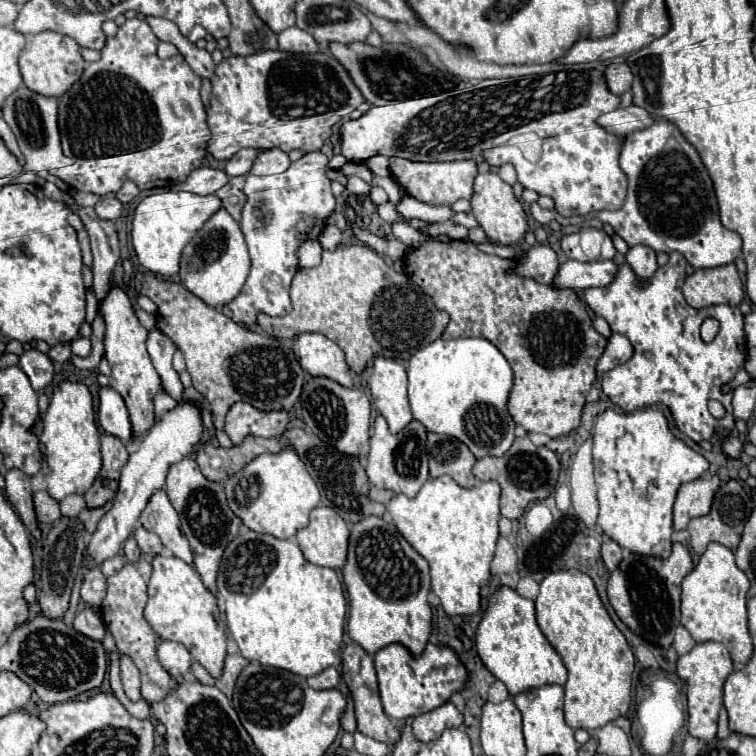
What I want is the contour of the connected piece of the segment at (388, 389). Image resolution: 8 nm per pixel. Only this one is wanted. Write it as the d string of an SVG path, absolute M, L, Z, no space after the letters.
M376 357L370 375L370 395L380 415L388 421L390 431L398 433L412 421L408 395L406 395L406 369L394 359Z

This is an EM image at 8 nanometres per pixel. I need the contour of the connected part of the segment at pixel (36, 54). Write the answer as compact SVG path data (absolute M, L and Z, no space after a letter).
M42 31L30 37L26 47L20 53L20 71L24 85L40 95L48 97L60 97L64 91L68 91L82 75L82 55L80 47L72 37L66 37L56 31Z

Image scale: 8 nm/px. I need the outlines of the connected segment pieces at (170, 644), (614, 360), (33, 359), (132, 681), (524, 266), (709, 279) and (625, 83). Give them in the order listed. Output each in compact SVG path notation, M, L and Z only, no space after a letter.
M162 641L158 645L158 661L160 665L174 677L182 679L186 673L190 673L192 665L192 655L182 643L174 641Z
M612 333L612 335L608 337L608 345L606 345L602 357L598 359L596 369L598 369L600 373L610 371L610 369L614 369L618 363L624 363L626 359L630 359L632 353L634 353L634 349L630 347L630 341L628 341L624 335L620 335L620 333Z
M30 349L20 355L20 369L28 375L34 391L40 391L52 383L54 377L52 361L46 353L40 353L38 349Z
M122 655L120 657L120 669L122 669L122 683L124 683L126 697L130 701L142 699L142 695L140 695L140 675L138 675L138 667L134 667L134 663L130 663L130 659L126 659Z
M534 245L532 249L526 251L526 255L522 259L516 259L516 261L518 261L516 271L520 275L532 277L534 281L544 283L544 285L552 285L558 269L560 269L558 255L548 245Z
M734 263L714 267L714 269L698 269L684 283L686 303L694 309L710 307L710 305L740 305L744 299L742 279Z
M612 63L606 67L606 81L612 93L622 95L632 87L632 71L626 63Z

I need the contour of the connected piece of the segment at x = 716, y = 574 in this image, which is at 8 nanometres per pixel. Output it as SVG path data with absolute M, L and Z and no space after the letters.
M710 543L706 551L700 555L698 565L684 577L682 581L682 619L680 623L688 629L694 641L718 641L728 651L732 661L748 663L752 655L752 637L748 633L748 617L746 617L746 593L750 589L750 581L736 567L734 553L720 545Z

